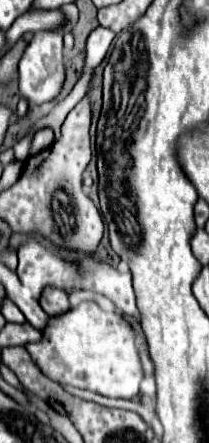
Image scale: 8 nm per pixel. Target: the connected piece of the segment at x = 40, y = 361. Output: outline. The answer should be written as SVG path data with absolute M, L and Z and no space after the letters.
M82 302L80 306L66 312L66 316L50 318L48 326L42 330L46 332L46 340L28 344L26 350L36 360L38 368L54 382L68 384L74 388L92 390L96 394L108 396L108 398L126 398L132 400L140 392L140 382L144 378L144 368L140 360L140 352L136 346L136 332L132 324L118 312L106 312L96 302Z

